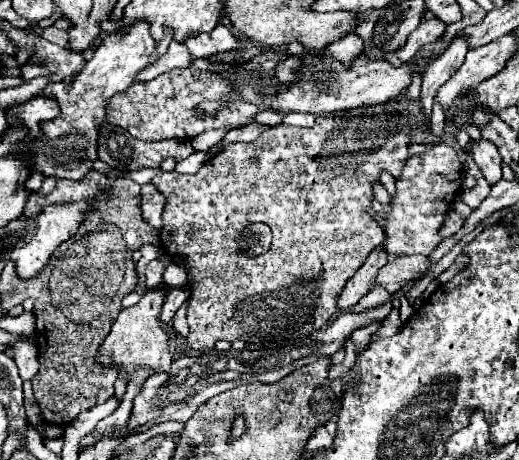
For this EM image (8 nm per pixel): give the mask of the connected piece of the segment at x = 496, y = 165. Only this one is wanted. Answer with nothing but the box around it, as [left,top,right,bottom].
[473,140,501,186]

